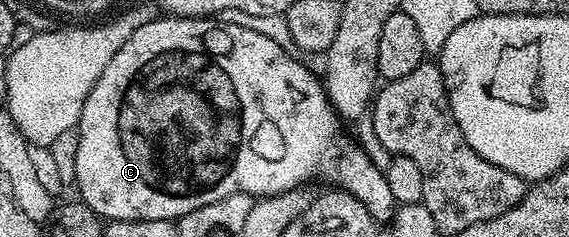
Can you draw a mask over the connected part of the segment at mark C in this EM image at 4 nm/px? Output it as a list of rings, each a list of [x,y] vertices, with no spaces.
[[[155,18],[142,24],[140,30],[116,50],[112,62],[104,66],[100,78],[92,86],[84,102],[84,110],[78,119],[76,135],[78,149],[74,152],[74,176],[78,179],[78,192],[82,203],[87,204],[96,215],[112,220],[173,220],[208,206],[208,202],[220,202],[228,194],[243,192],[255,198],[275,196],[293,188],[309,185],[309,180],[327,180],[327,185],[347,192],[356,197],[375,218],[393,217],[396,207],[392,190],[388,187],[388,178],[374,168],[370,168],[370,156],[362,148],[350,148],[338,160],[338,147],[342,136],[338,133],[340,117],[326,96],[323,81],[310,68],[305,68],[297,55],[289,56],[266,32],[257,32],[254,28],[245,28],[242,24],[213,24],[210,18]]]

